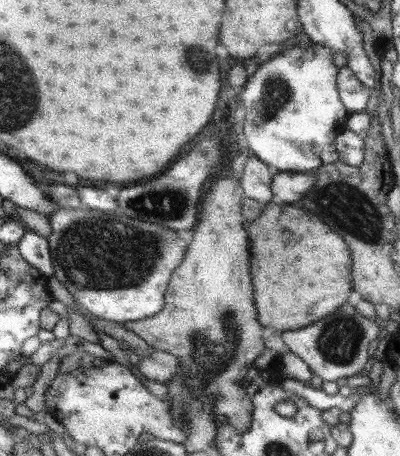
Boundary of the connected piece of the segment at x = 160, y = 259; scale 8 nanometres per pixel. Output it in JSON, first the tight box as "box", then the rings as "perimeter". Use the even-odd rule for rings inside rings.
{"box":[48,205,187,323],"perimeter":[[[82,205],[76,209],[55,209],[49,221],[52,235],[48,237],[50,254],[54,263],[54,275],[74,296],[84,313],[116,323],[139,321],[154,317],[164,306],[172,273],[182,264],[187,245],[179,233],[143,219],[126,217],[118,211],[105,212]]]}

